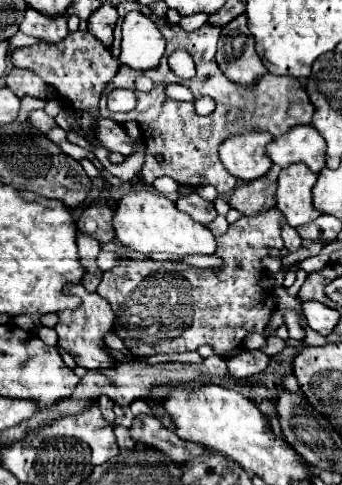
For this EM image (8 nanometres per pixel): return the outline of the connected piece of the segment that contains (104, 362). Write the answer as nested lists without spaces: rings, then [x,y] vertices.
[[[71,285],[67,289],[67,293],[81,297],[83,303],[77,311],[61,311],[59,313],[59,323],[55,325],[55,331],[59,335],[59,345],[75,357],[79,367],[85,367],[85,369],[111,369],[111,367],[115,367],[117,361],[113,359],[113,355],[107,351],[107,345],[105,345],[105,333],[109,333],[115,323],[115,313],[111,311],[111,305],[101,295],[87,293],[83,285]]]

